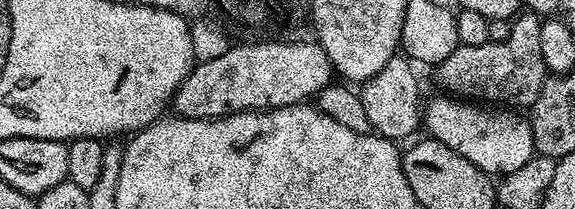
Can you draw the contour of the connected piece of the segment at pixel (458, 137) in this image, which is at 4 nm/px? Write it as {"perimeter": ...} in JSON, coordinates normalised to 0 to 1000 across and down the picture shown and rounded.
{"perimeter":[[[784,450],[763,455],[734,517],[734,593],[739,617],[744,608],[743,646],[750,665],[769,679],[769,699],[783,699],[790,737],[803,737],[803,756],[824,775],[831,813],[871,847],[922,775],[932,727],[925,603],[913,560],[911,574],[904,560],[910,550],[903,531],[864,526]]]}

